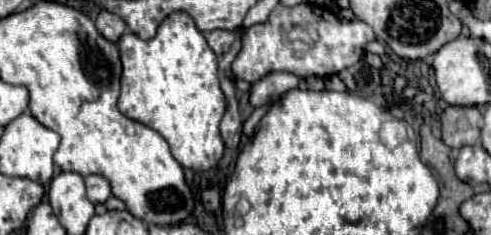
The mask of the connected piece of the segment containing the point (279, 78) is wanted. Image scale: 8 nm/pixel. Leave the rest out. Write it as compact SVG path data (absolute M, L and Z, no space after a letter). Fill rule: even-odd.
M269 73L269 75L265 75L265 79L259 79L257 83L253 83L251 105L261 107L261 105L277 99L285 91L295 89L297 85L299 85L297 75L293 75L293 73Z

